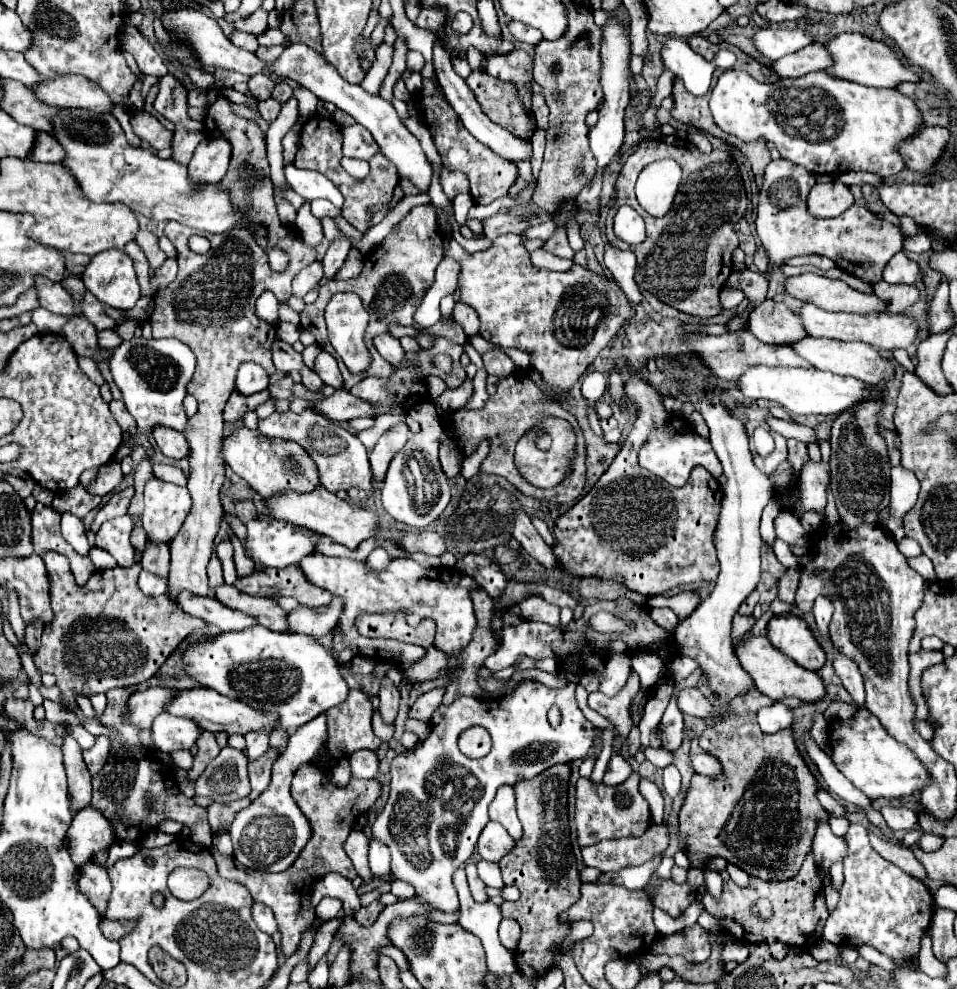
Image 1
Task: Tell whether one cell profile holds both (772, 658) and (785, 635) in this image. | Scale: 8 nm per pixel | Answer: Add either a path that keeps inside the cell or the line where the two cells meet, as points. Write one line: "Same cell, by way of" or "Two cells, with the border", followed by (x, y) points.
Two cells, with the border (766, 636), (766, 639), (769, 639), (770, 643), (778, 651), (786, 655), (786, 657), (790, 657), (792, 661), (806, 669), (818, 672)

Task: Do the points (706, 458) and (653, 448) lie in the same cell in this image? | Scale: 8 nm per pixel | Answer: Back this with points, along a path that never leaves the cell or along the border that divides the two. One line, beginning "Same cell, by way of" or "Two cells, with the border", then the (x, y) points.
Same cell, by way of (676, 448), (653, 449)

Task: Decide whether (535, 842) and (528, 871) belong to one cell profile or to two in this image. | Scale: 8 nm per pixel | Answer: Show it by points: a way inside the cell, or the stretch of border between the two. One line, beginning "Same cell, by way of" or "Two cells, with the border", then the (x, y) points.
Same cell, by way of (534, 856)

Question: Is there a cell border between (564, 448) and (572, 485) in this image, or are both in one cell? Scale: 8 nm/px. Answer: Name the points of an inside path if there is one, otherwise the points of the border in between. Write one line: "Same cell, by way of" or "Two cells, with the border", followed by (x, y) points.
Two cells, with the border (531, 482), (539, 487), (555, 487), (571, 472), (571, 458), (575, 455), (575, 431), (569, 421), (558, 416), (543, 416), (538, 423)

